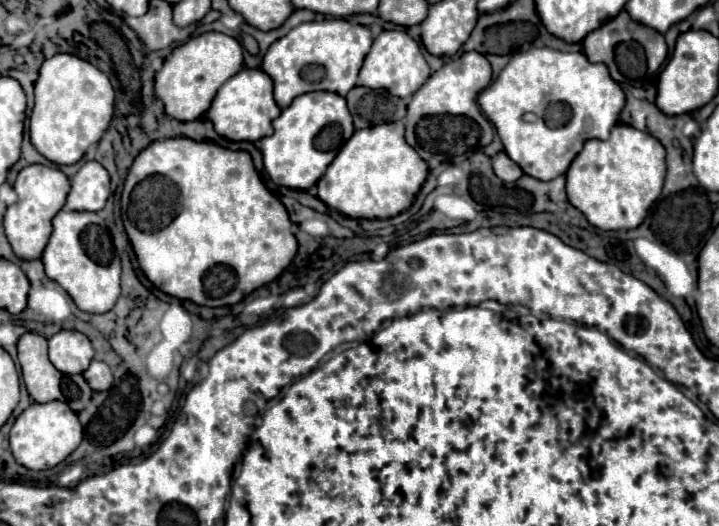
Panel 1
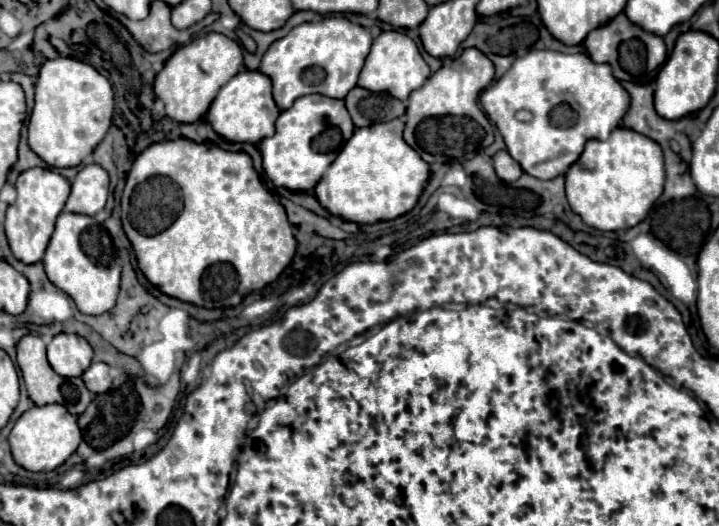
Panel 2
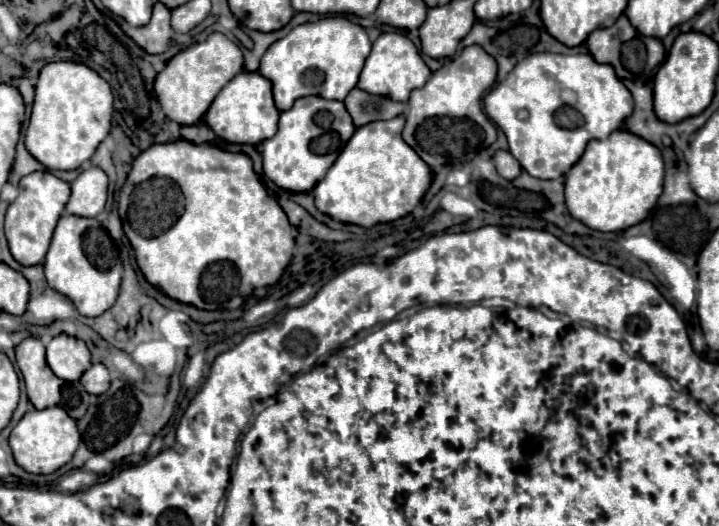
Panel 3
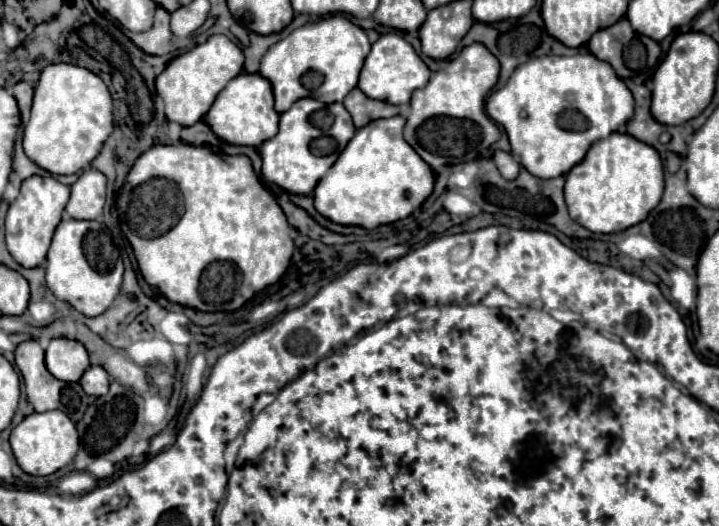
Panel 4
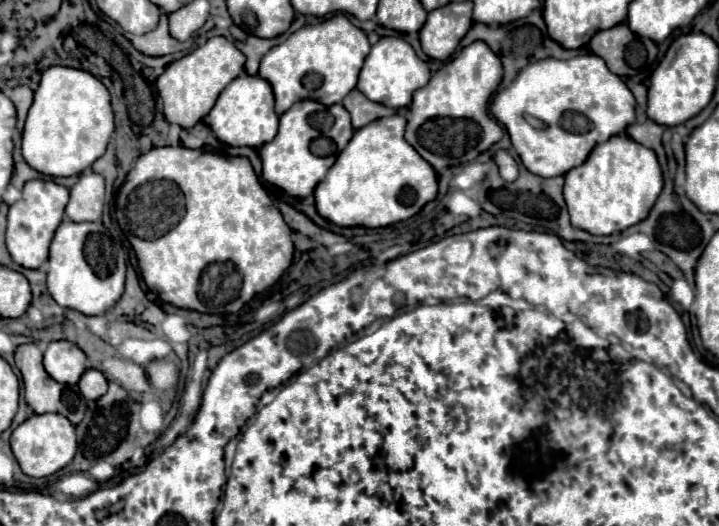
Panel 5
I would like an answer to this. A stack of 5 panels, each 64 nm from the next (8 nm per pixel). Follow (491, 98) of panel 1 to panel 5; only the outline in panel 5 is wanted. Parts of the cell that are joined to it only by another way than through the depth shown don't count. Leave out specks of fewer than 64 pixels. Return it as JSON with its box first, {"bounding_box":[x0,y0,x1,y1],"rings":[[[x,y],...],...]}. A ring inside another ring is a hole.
{"bounding_box":[490,54,636,178],"rings":[[[580,54],[570,60],[544,58],[528,64],[508,88],[492,98],[490,112],[506,126],[522,164],[536,176],[552,178],[580,166],[596,144],[622,134],[636,120],[634,106],[632,92],[620,76],[608,70],[604,60],[594,54]]]}

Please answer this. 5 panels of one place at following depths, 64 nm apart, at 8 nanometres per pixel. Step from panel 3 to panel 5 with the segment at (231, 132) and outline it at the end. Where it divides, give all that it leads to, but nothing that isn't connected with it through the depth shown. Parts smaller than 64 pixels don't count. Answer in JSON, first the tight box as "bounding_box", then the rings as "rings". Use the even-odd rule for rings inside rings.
{"bounding_box":[204,74,278,148],"rings":[[[240,74],[218,96],[214,108],[204,118],[204,124],[208,124],[212,128],[216,138],[220,138],[222,142],[226,142],[230,146],[260,148],[262,144],[270,142],[278,132],[278,114],[274,112],[272,86],[260,76]]]}

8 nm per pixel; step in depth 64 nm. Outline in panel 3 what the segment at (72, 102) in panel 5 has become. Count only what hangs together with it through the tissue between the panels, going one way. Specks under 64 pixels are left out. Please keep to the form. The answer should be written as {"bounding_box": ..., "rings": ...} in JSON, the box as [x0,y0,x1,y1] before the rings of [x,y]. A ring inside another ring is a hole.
{"bounding_box":[26,62,114,170],"rings":[[[48,62],[40,70],[40,78],[36,84],[36,98],[30,116],[30,124],[26,130],[26,148],[28,152],[40,160],[48,170],[74,170],[84,160],[90,160],[96,146],[106,138],[112,127],[114,112],[114,96],[112,88],[104,78],[100,78],[92,68],[76,62]]]}

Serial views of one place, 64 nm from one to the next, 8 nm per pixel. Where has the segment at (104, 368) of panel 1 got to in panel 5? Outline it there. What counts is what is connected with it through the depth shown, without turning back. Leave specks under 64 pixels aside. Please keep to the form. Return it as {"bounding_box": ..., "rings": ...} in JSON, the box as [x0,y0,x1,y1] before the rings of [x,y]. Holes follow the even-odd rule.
{"bounding_box":[78,368,108,400],"rings":[[[90,368],[90,370],[86,370],[82,374],[82,378],[78,382],[78,388],[80,388],[80,392],[84,394],[86,400],[98,400],[100,396],[106,394],[108,380],[106,380],[106,376],[100,370]]]}

